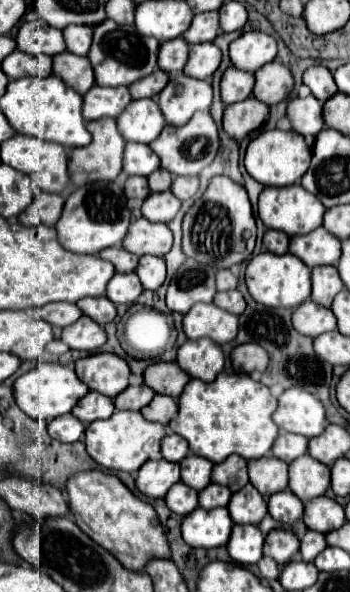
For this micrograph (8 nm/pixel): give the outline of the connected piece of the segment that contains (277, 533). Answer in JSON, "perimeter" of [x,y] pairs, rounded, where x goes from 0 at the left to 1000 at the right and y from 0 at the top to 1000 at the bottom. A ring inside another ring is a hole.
{"perimeter":[[[783,894],[760,904],[754,938],[777,941],[794,954],[817,954],[834,944],[834,938],[851,934],[851,924],[857,924],[857,914],[834,897]]]}

